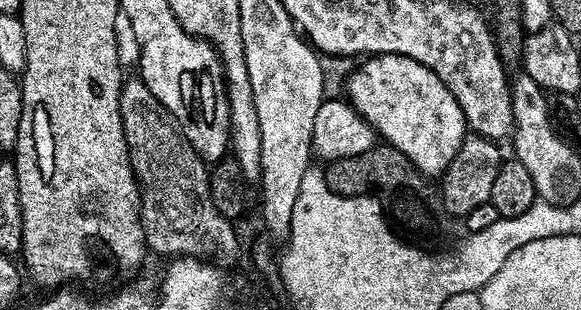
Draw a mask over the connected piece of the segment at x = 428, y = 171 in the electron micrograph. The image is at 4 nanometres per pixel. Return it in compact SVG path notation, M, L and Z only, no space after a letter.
M373 56L361 64L348 80L346 96L351 106L391 147L406 154L423 176L443 177L470 135L457 99L438 74L408 57Z

